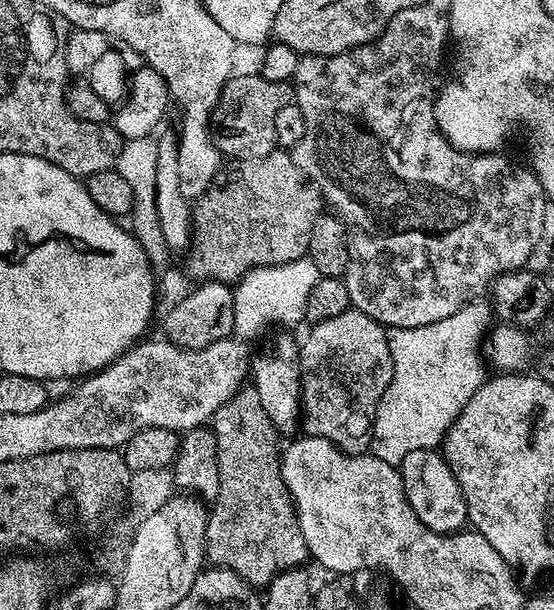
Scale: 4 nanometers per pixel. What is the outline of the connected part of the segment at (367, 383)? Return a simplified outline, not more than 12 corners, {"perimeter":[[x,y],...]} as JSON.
{"perimeter":[[352,307],[299,349],[302,431],[371,447],[388,329]]}

